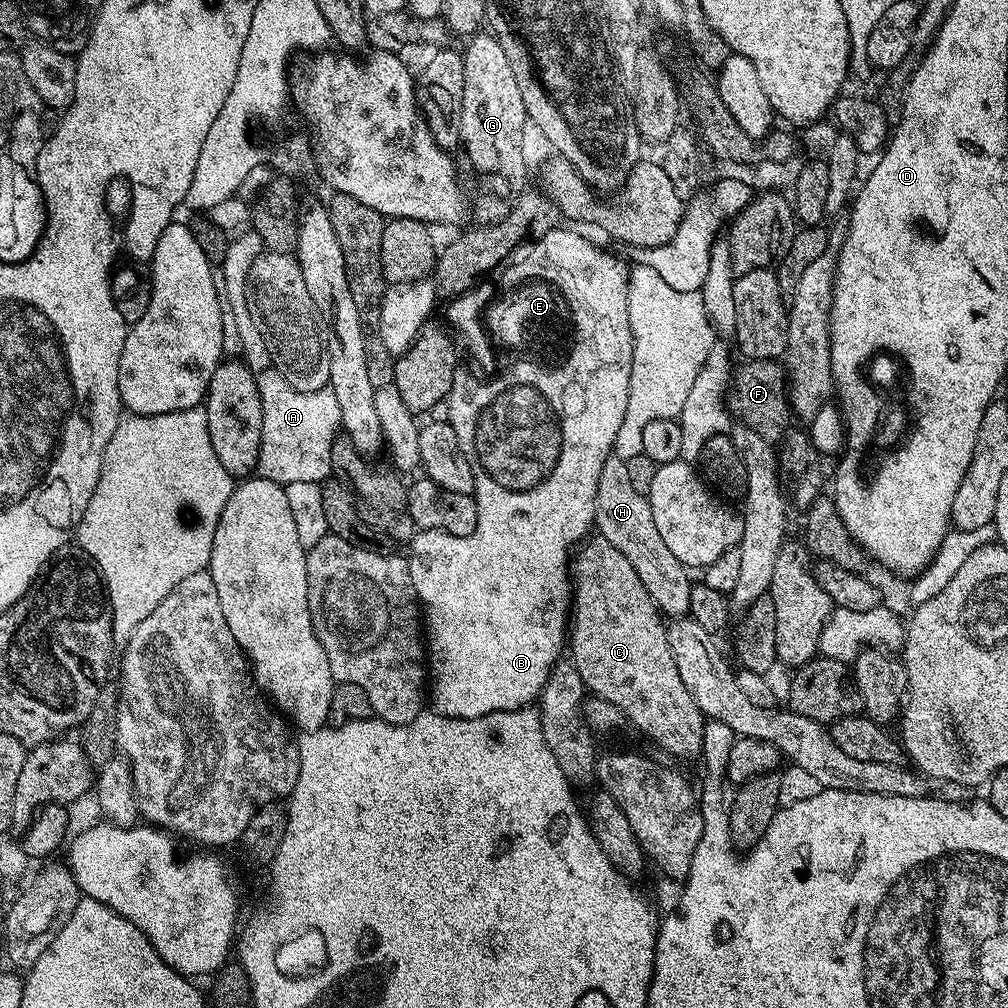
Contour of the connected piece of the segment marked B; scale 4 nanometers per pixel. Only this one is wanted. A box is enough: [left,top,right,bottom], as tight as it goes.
[406,226,632,720]

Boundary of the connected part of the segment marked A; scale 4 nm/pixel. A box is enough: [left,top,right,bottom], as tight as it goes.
[256,375,340,485]

